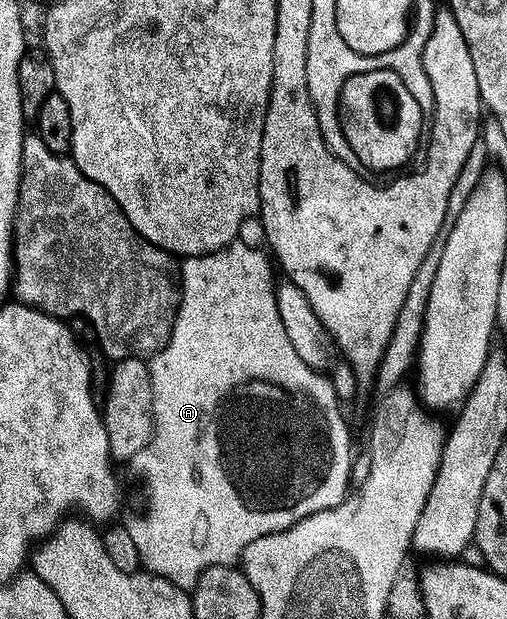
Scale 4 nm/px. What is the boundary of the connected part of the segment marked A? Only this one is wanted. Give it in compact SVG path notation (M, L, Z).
M233 244L215 254L199 254L197 258L184 258L179 267L180 275L180 307L174 320L174 328L163 350L151 355L148 371L152 381L152 438L142 448L138 465L140 478L148 489L148 507L144 514L126 522L126 528L138 548L141 567L147 573L157 574L168 582L174 583L178 589L188 592L196 585L200 574L211 566L226 566L235 563L240 553L254 540L267 534L282 532L290 528L298 520L310 516L314 512L322 512L334 508L344 501L349 493L348 477L352 474L352 438L348 435L348 422L344 419L342 403L334 392L331 381L321 371L312 370L302 364L298 352L290 345L286 336L286 328L282 328L282 320L276 307L276 291L271 274L273 267L252 246Z

